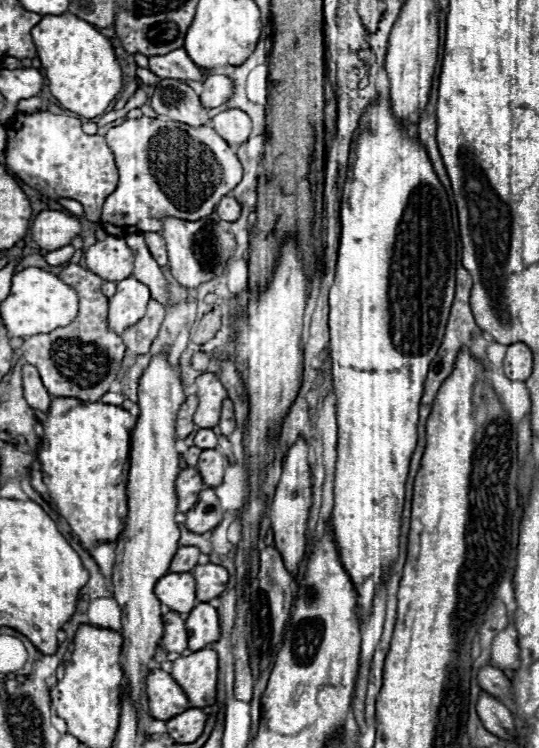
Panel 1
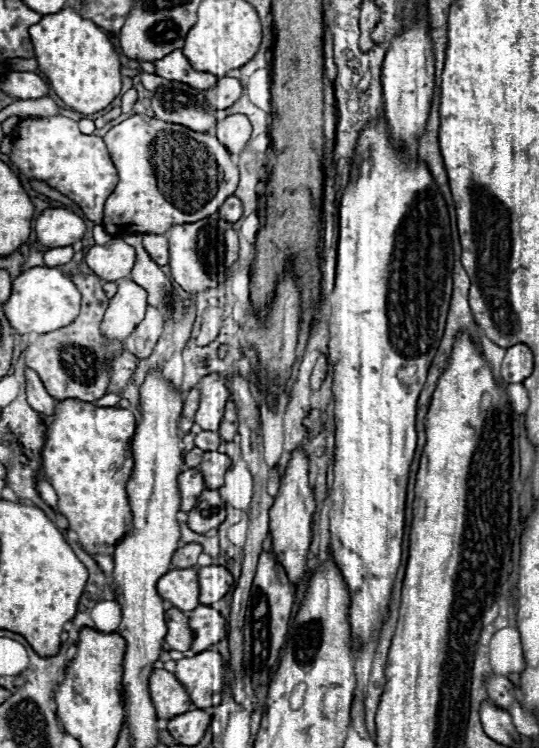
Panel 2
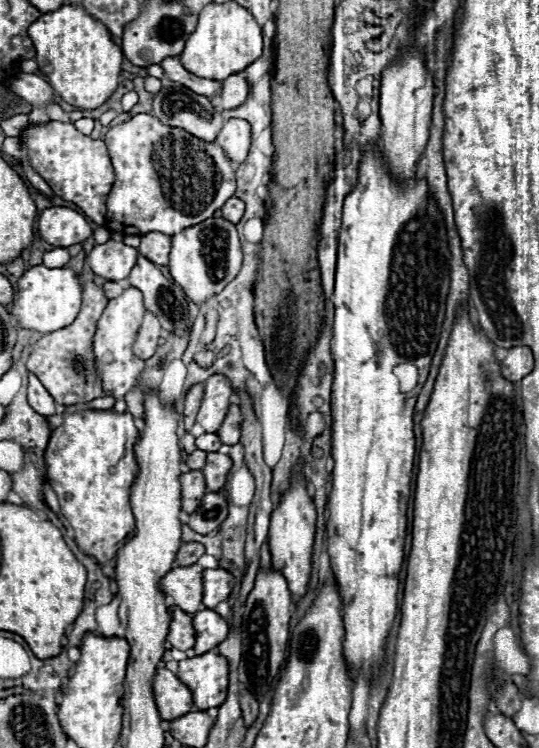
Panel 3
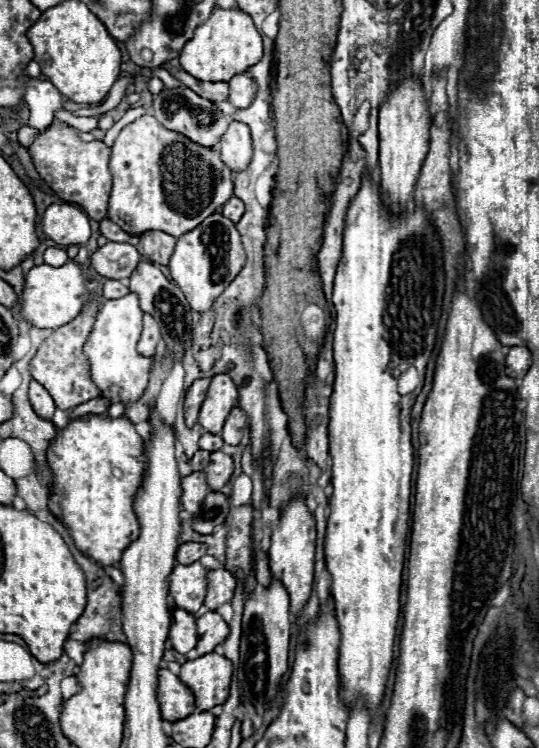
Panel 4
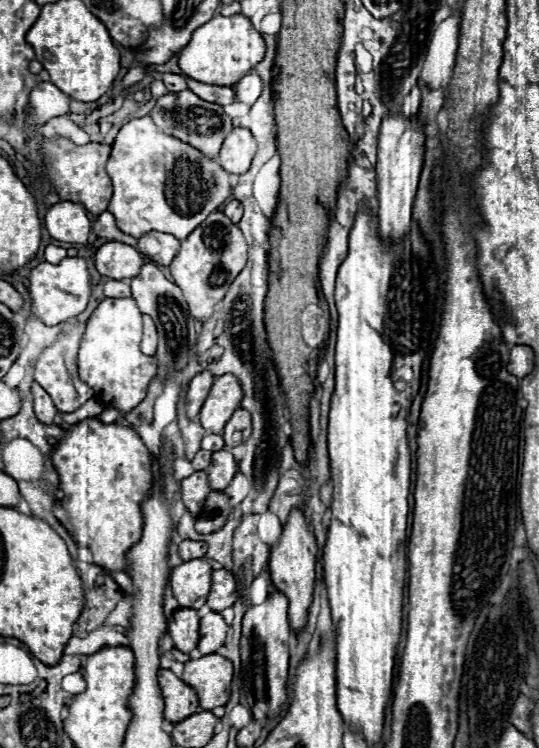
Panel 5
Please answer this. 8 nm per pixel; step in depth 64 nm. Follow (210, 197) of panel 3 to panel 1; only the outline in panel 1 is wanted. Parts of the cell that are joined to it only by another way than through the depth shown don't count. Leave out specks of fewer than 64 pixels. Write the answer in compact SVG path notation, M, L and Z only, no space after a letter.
M144 116L110 128L106 142L114 152L120 174L120 182L106 198L100 218L110 236L160 232L164 216L200 220L212 214L220 198L242 180L236 152L210 126L188 126Z

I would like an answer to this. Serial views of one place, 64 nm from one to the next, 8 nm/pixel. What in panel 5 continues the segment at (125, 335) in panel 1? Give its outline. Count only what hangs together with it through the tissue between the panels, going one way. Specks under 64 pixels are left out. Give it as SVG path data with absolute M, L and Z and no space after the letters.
M144 314L144 336L142 336L142 342L140 342L140 350L146 356L154 356L156 354L156 346L158 346L156 326L154 326L152 318L148 314Z

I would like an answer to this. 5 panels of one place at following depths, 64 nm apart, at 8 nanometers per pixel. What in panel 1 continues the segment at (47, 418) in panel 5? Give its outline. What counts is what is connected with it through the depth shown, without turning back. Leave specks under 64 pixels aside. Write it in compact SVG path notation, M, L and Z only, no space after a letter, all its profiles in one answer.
M32 364L22 366L22 382L24 382L24 398L26 398L26 402L36 410L46 412L48 404L50 404L50 394L42 386L40 374L36 372L36 368Z

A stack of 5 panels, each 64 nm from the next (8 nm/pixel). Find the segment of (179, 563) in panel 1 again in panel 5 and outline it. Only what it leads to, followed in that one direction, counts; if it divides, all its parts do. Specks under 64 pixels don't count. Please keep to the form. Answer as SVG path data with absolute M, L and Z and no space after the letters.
M184 540L180 542L178 546L178 554L182 558L182 562L188 562L188 560L194 560L194 558L202 558L208 550L208 544L204 542L194 542L194 540Z

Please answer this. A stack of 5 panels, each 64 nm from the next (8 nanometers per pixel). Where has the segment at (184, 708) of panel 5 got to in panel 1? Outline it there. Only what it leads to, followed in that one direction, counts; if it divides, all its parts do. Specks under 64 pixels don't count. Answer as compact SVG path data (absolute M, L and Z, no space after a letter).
M152 670L146 676L146 696L148 710L154 720L168 720L168 716L176 716L176 712L190 708L182 688L164 670Z

